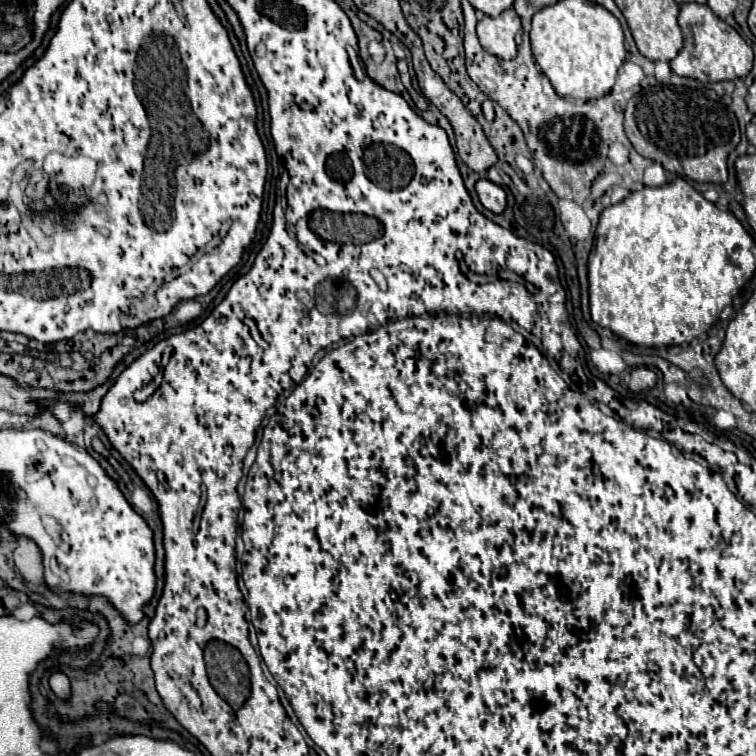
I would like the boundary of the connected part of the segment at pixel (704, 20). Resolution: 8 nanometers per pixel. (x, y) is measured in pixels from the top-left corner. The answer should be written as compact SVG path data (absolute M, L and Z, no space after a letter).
M683 3L679 11L679 27L683 31L685 45L671 61L671 69L681 77L693 77L697 81L727 81L745 77L753 67L753 51L741 39L741 35L721 21L707 5Z

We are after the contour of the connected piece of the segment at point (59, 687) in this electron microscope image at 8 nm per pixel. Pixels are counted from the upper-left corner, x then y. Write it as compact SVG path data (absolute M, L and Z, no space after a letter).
M55 671L55 673L49 677L49 685L51 685L53 693L55 693L59 699L65 699L65 701L71 699L71 683L69 683L69 677L67 677L63 671Z

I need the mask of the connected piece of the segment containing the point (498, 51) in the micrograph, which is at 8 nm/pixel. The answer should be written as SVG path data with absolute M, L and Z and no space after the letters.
M515 9L503 11L497 19L483 17L477 23L477 35L481 47L499 59L515 59L517 57L517 43L515 35L521 31L521 19Z

